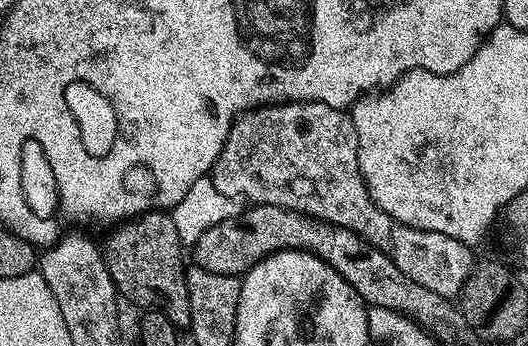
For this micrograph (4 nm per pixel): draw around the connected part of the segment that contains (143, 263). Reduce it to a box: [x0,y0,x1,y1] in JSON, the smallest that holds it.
[103,211,191,329]

